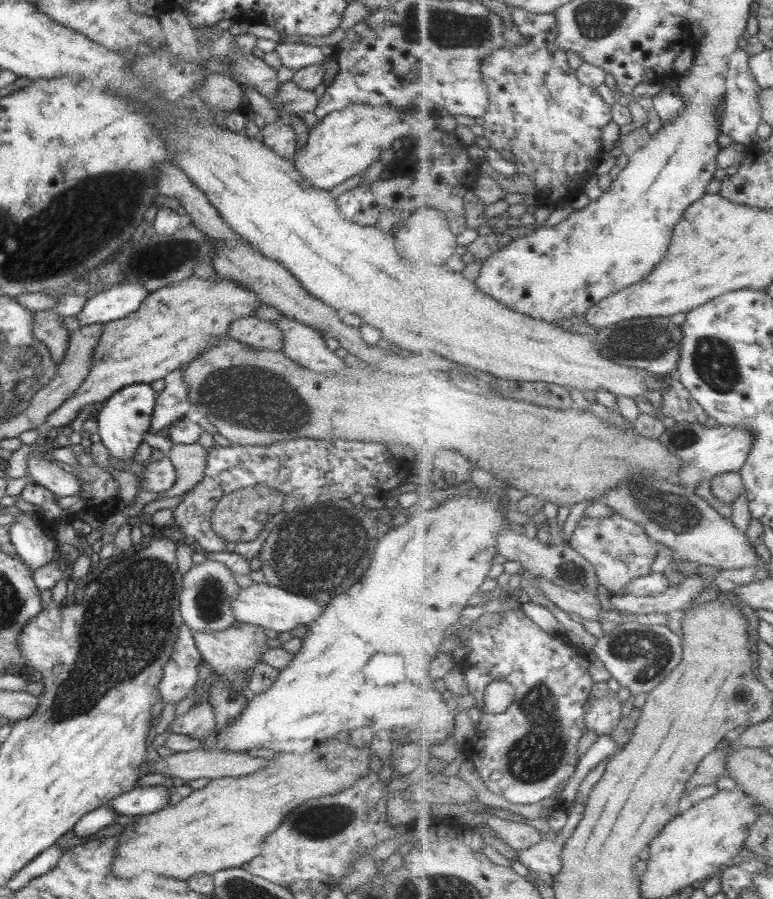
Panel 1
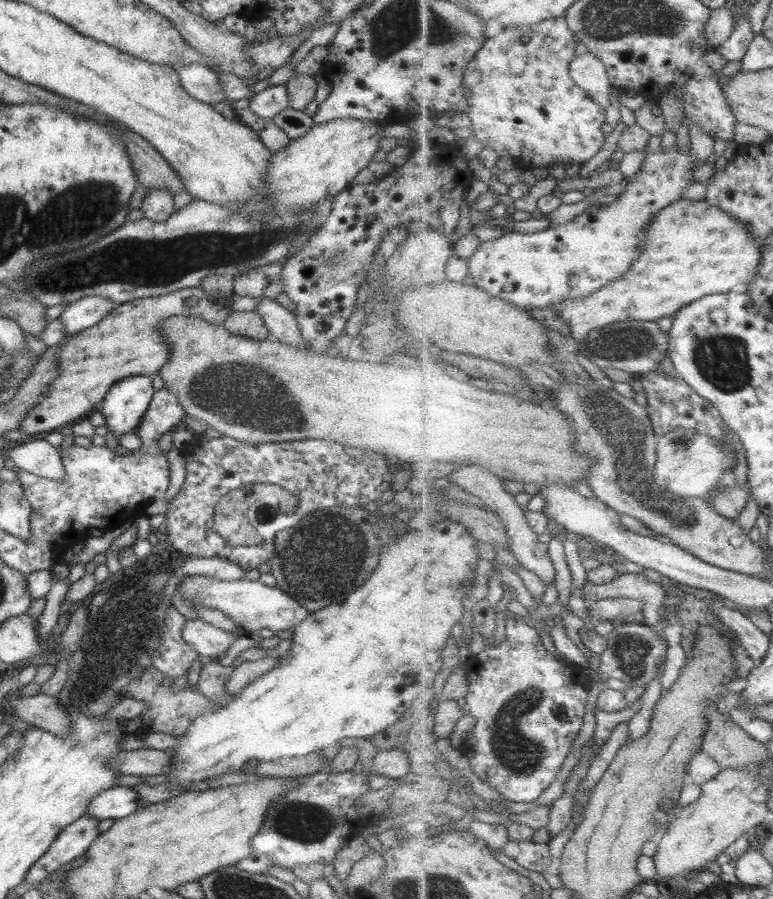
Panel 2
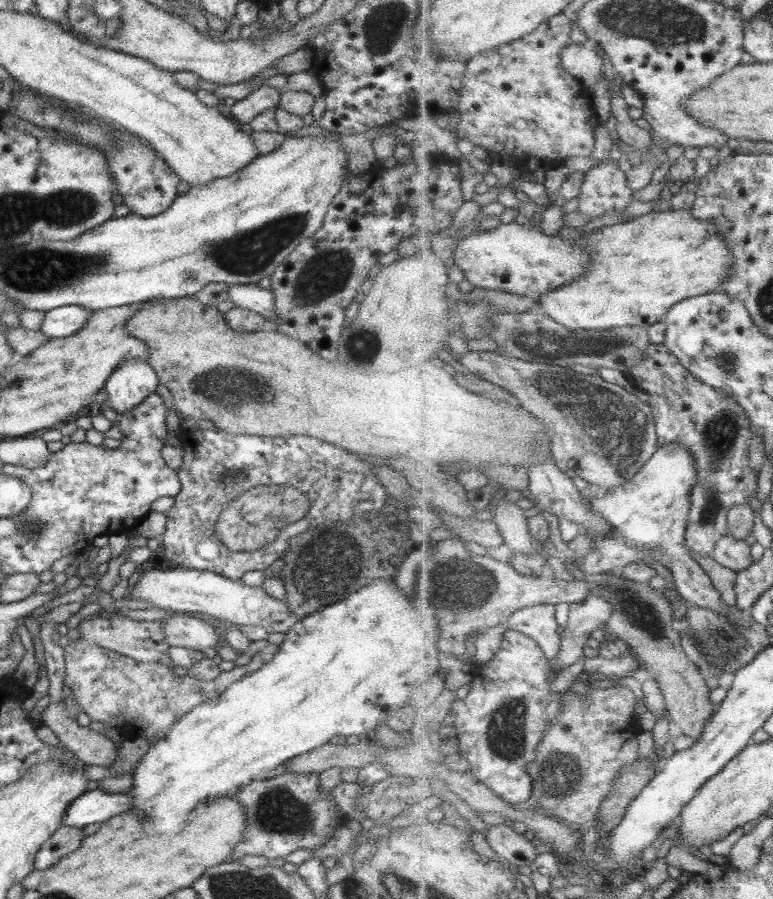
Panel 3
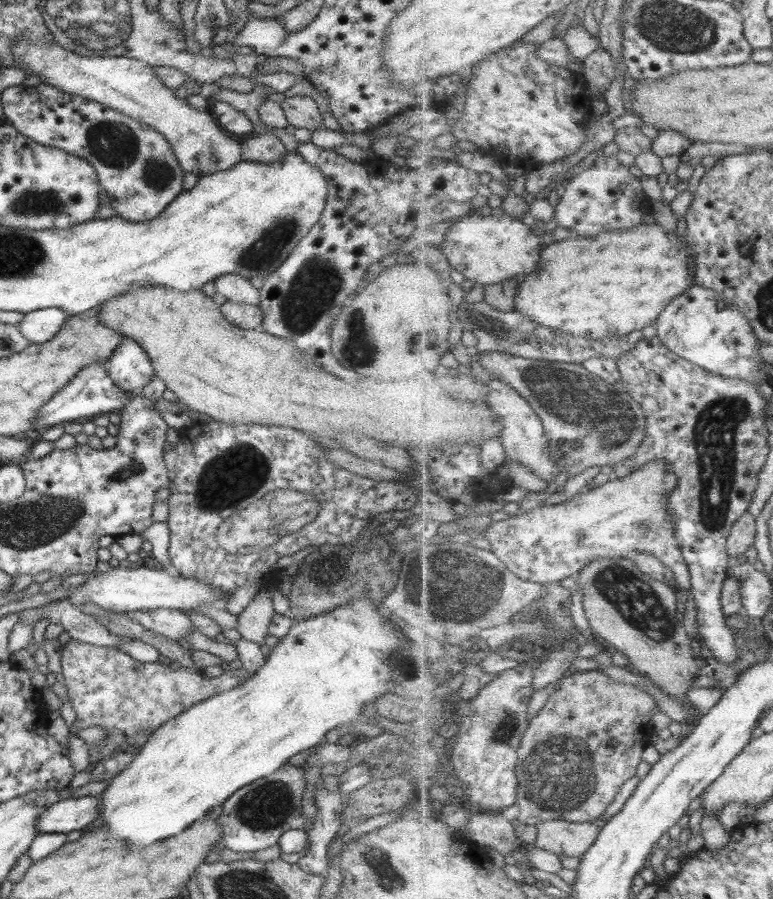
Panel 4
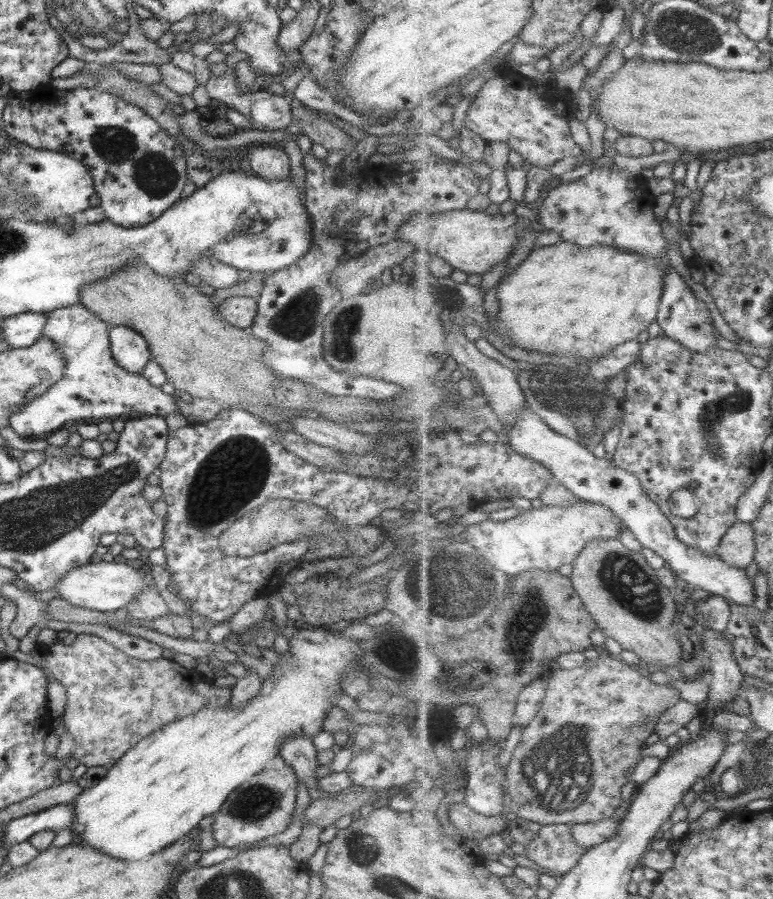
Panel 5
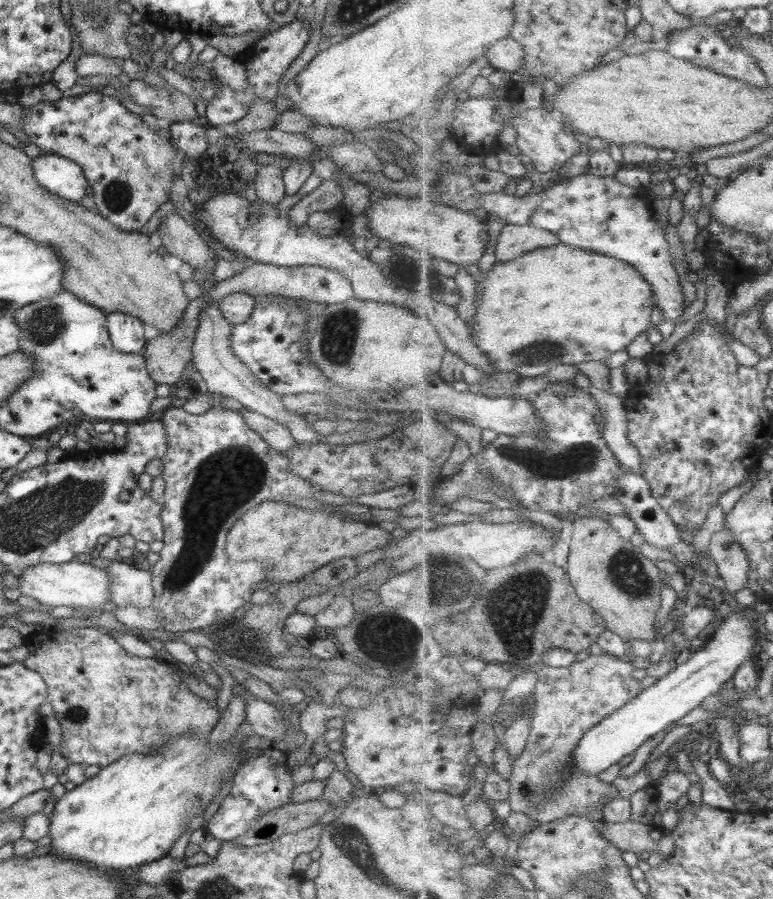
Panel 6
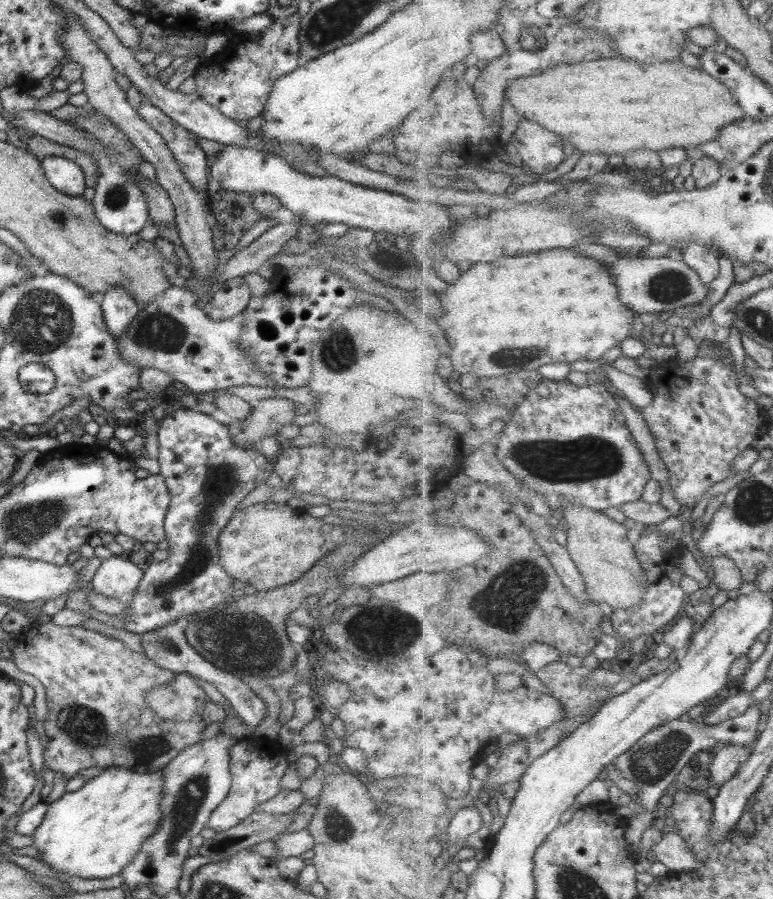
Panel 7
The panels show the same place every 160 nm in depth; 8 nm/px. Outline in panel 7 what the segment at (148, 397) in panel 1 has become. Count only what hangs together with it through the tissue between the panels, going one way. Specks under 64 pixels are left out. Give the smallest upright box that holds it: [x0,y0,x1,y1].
[97,286,137,338]

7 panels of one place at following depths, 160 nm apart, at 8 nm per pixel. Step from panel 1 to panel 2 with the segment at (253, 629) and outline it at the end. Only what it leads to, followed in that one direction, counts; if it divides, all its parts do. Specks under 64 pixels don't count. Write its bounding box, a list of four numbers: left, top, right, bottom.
[182,619,244,659]

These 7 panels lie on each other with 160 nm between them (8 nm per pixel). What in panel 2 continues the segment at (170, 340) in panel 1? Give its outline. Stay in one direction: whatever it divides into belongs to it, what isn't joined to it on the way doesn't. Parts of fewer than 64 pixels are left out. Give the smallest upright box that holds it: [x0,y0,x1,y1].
[17,286,229,435]

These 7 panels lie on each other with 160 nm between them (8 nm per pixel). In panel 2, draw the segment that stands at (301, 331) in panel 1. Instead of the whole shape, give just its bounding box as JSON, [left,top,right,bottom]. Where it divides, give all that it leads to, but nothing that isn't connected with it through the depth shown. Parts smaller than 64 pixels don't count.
[256,299,304,349]

